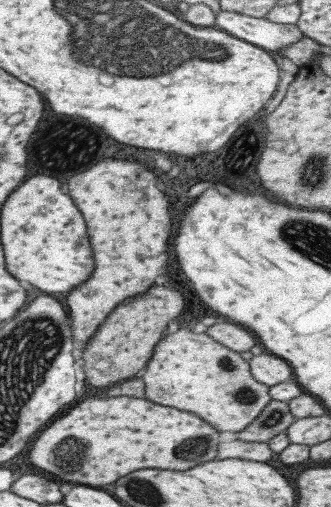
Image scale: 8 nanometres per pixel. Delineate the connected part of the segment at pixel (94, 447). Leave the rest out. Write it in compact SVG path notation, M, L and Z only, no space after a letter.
M89 397L75 405L67 415L53 421L33 443L29 451L29 461L39 467L37 472L53 475L51 479L61 479L69 483L79 485L93 485L103 487L115 483L119 477L129 475L137 469L171 469L171 471L187 471L195 465L201 465L205 461L213 461L217 455L217 443L219 433L215 427L211 427L207 421L199 419L197 415L191 415L187 411L179 411L173 407L161 407L157 403L135 399L135 397Z

